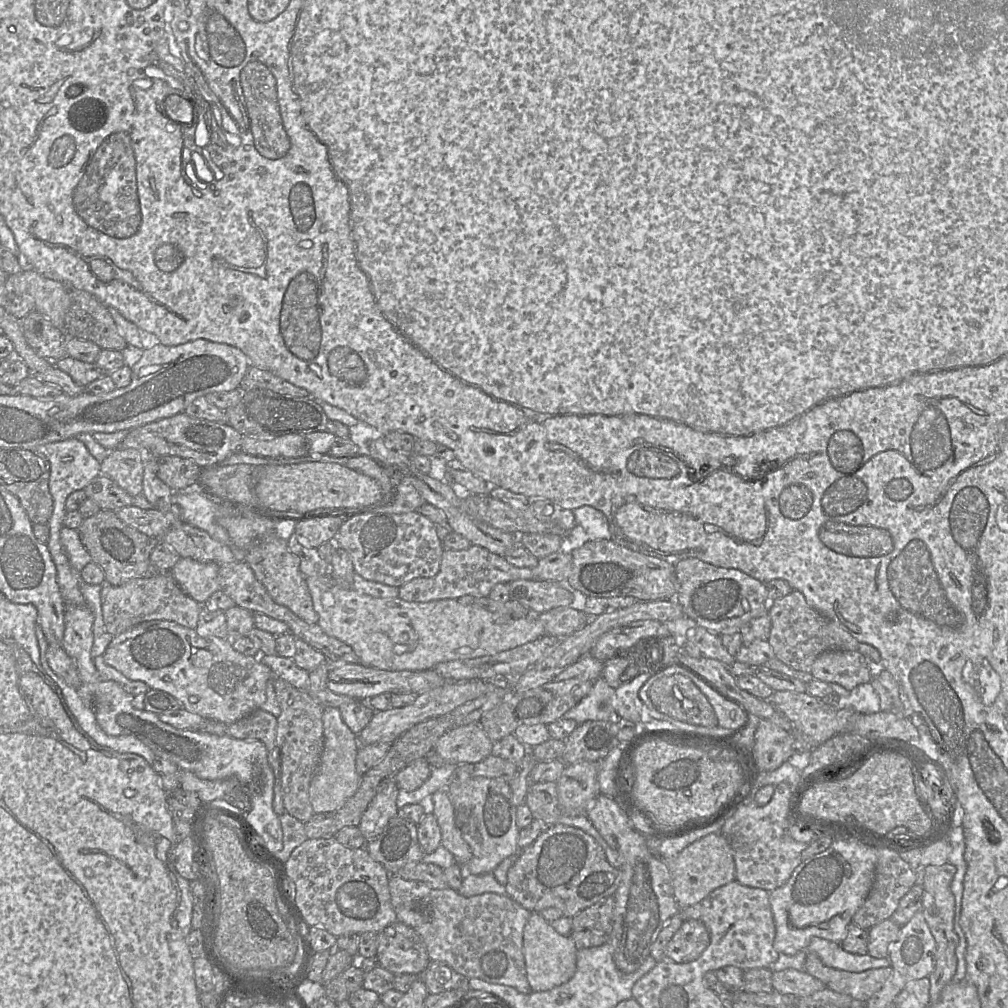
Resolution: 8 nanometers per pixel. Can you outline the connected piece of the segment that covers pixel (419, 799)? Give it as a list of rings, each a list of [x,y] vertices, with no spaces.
[[[446,764],[442,767],[432,767],[429,778],[414,791],[400,790],[397,796],[397,807],[400,809],[408,804],[424,805],[430,797],[439,790],[446,790],[453,779],[457,765]]]

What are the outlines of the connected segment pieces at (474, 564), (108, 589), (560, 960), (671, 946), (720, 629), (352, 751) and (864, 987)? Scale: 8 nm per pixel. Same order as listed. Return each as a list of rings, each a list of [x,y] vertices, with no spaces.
[[[471,545],[465,550],[444,549],[439,572],[430,578],[418,577],[399,587],[399,597],[408,602],[429,602],[442,599],[458,599],[471,595],[488,597],[498,583],[514,580],[534,580],[533,569],[518,568],[508,563],[504,557],[491,553],[483,547]]]
[[[171,573],[133,579],[119,586],[104,583],[101,588],[101,604],[105,628],[113,637],[140,623],[155,620],[173,621],[195,629],[203,607],[181,590]]]
[[[539,912],[531,913],[523,931],[523,954],[532,991],[548,991],[569,981],[576,971],[577,953],[571,936],[560,935]]]
[[[685,919],[666,947],[666,958],[676,963],[698,959],[710,944],[710,934],[702,920]]]
[[[697,558],[683,559],[674,569],[677,581],[674,600],[699,627],[717,635],[734,634],[752,619],[768,615],[766,585],[738,569],[718,567]]]
[[[338,708],[323,709],[324,746],[320,763],[309,787],[309,800],[315,813],[335,813],[357,791],[361,777],[356,770],[359,748],[357,736],[347,727]]]
[[[808,953],[804,972],[820,980],[826,988],[865,1002],[883,987],[892,974],[892,968],[888,966],[863,972],[848,972],[828,967],[816,953]]]

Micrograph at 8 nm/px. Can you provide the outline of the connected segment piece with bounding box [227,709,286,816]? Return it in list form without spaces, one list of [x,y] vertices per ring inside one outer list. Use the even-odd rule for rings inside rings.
[[[257,709],[228,725],[227,734],[243,740],[259,740],[268,750],[268,762],[275,776],[273,809],[277,815],[286,813],[280,783],[280,750],[276,745],[277,718]]]

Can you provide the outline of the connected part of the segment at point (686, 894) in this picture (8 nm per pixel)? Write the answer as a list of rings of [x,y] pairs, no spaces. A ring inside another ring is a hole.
[[[711,833],[691,843],[665,862],[670,871],[675,900],[681,909],[701,903],[713,890],[736,879],[733,850],[721,833]]]

